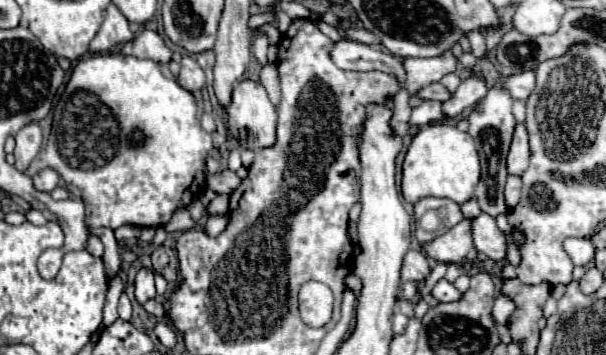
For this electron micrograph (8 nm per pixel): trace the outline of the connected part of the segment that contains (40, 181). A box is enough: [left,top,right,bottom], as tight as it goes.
[32,168,60,192]

